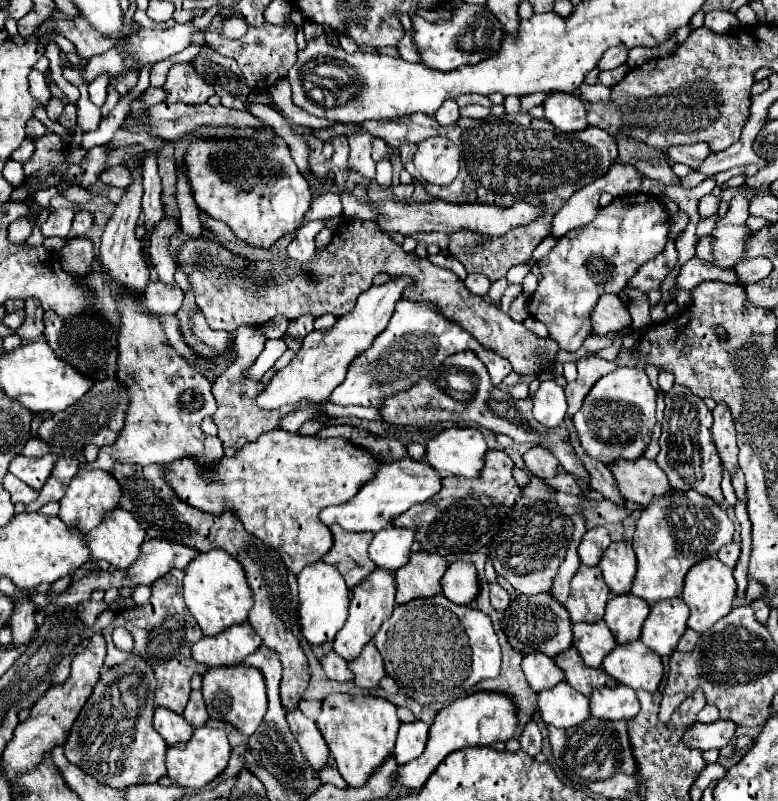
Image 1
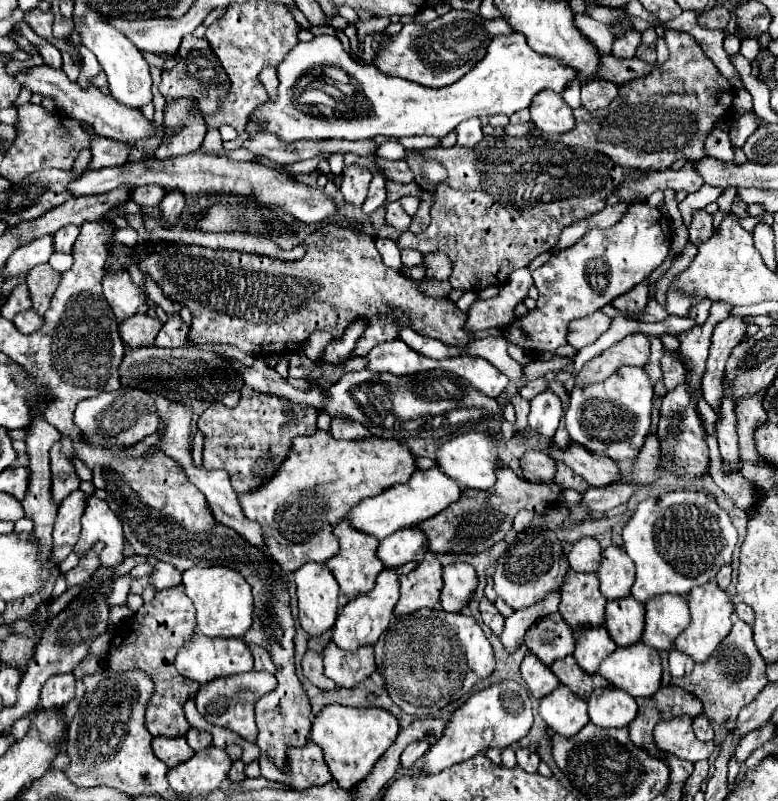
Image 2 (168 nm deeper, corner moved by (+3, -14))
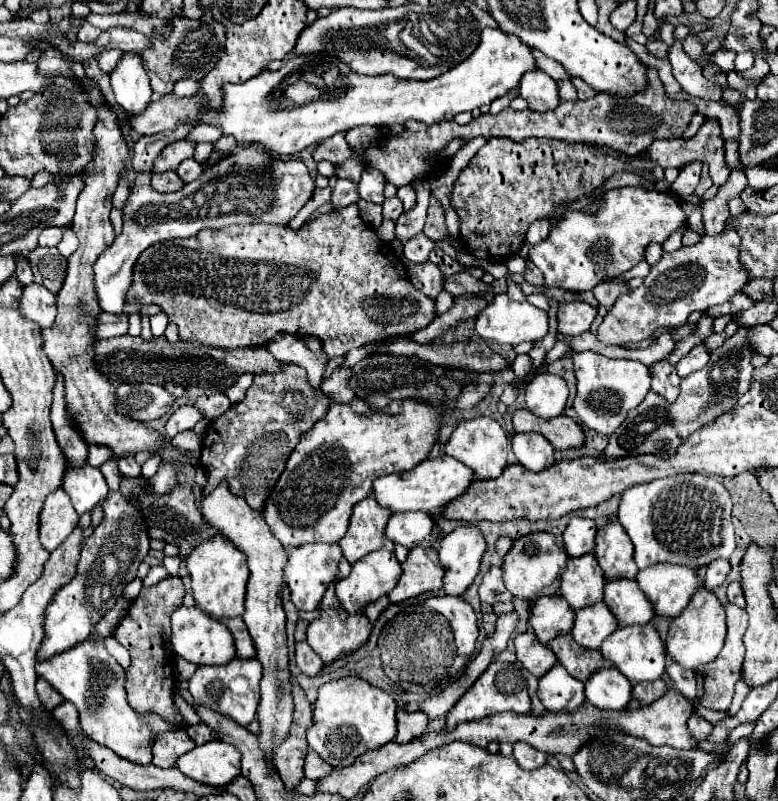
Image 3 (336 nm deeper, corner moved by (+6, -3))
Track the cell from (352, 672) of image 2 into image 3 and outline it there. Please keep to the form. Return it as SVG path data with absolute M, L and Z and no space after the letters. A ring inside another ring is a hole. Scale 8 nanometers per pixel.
M331 583L331 587L327 589L327 595L323 597L323 603L321 603L321 617L311 621L311 625L307 629L307 643L323 659L325 665L335 663L337 659L361 649L367 643L371 629L373 629L373 625L369 623L369 619L365 615L347 615L343 611L343 607L339 607L339 601L337 601L333 589L335 587Z

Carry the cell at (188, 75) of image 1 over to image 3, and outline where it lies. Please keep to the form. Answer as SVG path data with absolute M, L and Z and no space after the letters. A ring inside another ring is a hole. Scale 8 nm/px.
M181 139L181 141L169 143L169 145L159 153L159 157L155 159L153 171L155 171L155 173L163 173L163 171L177 169L183 159L193 157L193 151L195 151L195 143L189 141L189 139Z

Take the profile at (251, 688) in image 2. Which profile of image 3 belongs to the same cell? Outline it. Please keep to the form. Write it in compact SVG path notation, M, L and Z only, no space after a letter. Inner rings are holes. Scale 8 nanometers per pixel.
M233 659L231 663L227 665L201 665L193 677L187 681L187 687L191 691L191 695L195 697L195 701L199 705L205 705L221 715L227 715L229 719L233 719L235 723L247 727L253 719L255 719L255 713L257 713L257 705L259 705L259 681L261 681L261 671L263 667L259 665L257 659ZM237 677L243 677L247 679L247 691L241 693L241 695L235 695L231 691L231 683L237 679Z

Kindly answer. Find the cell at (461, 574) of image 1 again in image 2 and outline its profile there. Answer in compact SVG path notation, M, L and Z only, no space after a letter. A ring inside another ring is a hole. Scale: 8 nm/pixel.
M456 562L456 564L448 564L442 576L444 576L444 588L442 588L442 598L440 598L442 610L462 612L468 606L478 586L474 568L466 562Z

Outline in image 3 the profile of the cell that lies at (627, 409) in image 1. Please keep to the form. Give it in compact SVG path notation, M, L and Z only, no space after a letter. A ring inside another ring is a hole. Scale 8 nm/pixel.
M593 351L573 353L575 377L577 377L577 395L573 409L581 423L595 433L611 435L627 417L627 413L645 399L651 389L651 371L643 363L629 359L609 359Z

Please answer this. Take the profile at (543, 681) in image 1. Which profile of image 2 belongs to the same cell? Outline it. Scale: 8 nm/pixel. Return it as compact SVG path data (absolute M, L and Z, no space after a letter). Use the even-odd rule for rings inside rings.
M526 654L526 658L522 660L520 672L522 672L522 678L526 680L530 692L534 694L534 698L544 698L554 688L560 686L554 672L546 664L538 662L538 658L534 658L534 654Z

